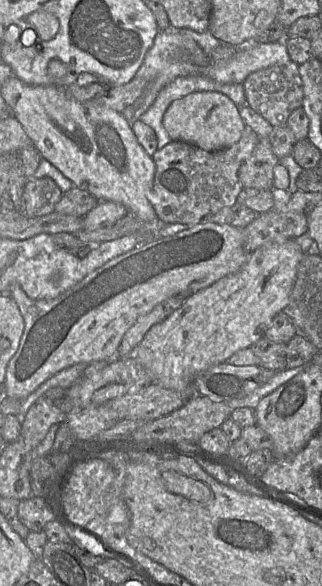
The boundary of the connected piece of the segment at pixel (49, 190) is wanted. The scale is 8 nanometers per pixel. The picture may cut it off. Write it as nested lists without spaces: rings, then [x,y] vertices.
[[[49,177],[28,179],[23,195],[25,214],[31,218],[50,214],[62,194],[56,182]]]

